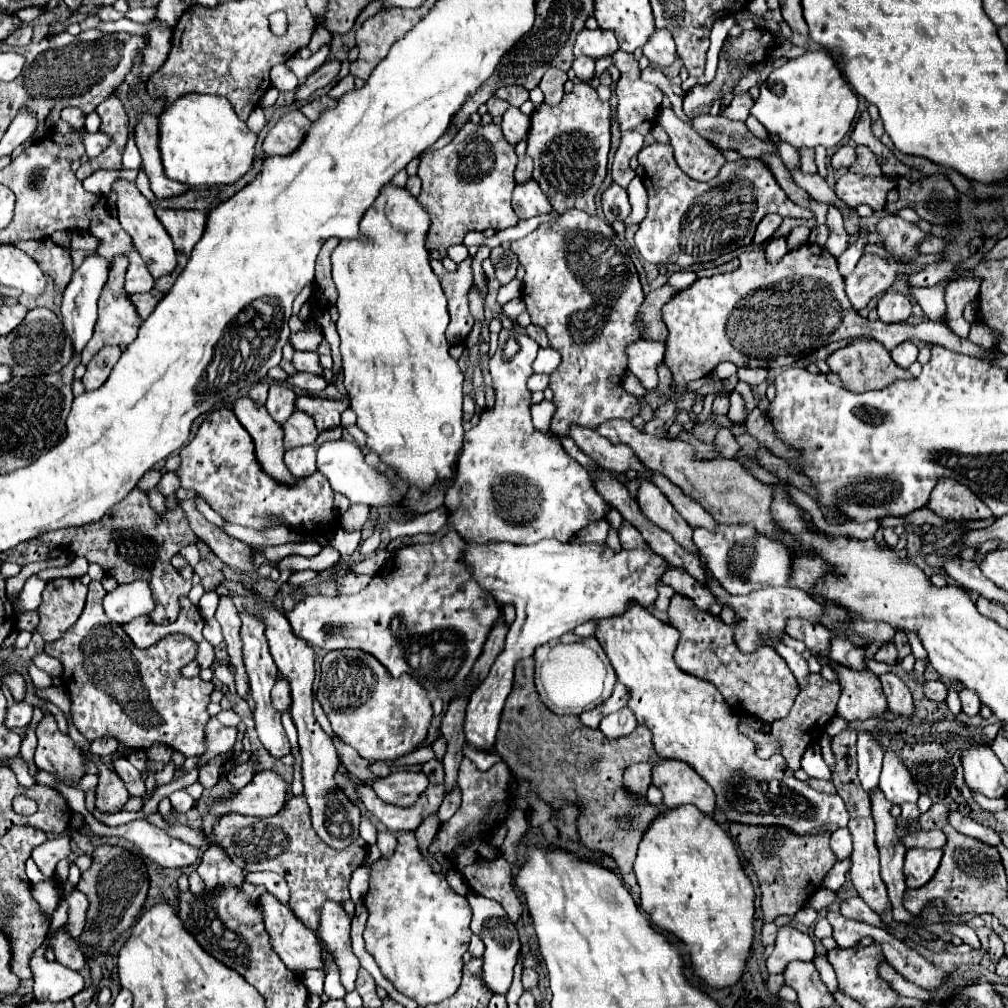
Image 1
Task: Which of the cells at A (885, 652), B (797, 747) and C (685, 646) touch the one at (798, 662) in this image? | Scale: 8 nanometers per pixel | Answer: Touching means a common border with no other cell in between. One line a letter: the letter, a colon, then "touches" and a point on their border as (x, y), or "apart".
A: apart
B: touches (808, 681)
C: touches (789, 666)

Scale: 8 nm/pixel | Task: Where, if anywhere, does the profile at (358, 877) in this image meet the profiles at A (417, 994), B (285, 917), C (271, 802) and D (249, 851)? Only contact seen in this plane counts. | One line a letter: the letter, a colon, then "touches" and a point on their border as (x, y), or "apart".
A: touches (369, 881)
B: apart
C: apart
D: touches (350, 878)

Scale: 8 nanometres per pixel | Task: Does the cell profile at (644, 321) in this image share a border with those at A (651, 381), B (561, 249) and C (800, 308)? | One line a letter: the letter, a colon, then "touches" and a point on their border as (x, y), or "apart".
A: touches (652, 340)
B: touches (636, 318)
C: touches (662, 318)

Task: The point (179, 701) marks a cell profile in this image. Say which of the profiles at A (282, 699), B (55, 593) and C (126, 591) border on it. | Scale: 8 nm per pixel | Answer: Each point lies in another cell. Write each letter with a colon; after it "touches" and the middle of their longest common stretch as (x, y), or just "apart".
A: apart
B: touches (75, 621)
C: touches (106, 614)

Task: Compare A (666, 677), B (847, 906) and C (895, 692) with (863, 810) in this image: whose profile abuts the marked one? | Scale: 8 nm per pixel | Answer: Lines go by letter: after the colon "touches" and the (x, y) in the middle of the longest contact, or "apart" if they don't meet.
A: touches (845, 807)
B: touches (868, 906)
C: apart

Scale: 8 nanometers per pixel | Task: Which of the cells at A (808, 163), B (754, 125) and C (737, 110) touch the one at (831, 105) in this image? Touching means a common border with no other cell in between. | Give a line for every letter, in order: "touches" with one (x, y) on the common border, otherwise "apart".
A: touches (806, 147)
B: touches (760, 122)
C: touches (750, 106)

